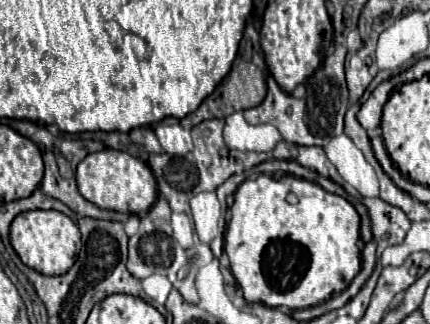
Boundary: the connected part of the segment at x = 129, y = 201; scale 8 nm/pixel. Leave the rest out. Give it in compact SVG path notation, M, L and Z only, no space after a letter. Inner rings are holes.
M105 148L97 153L89 153L77 167L77 185L81 195L101 209L113 209L119 213L133 213L143 217L153 201L157 199L157 183L147 167L147 163L129 153Z

